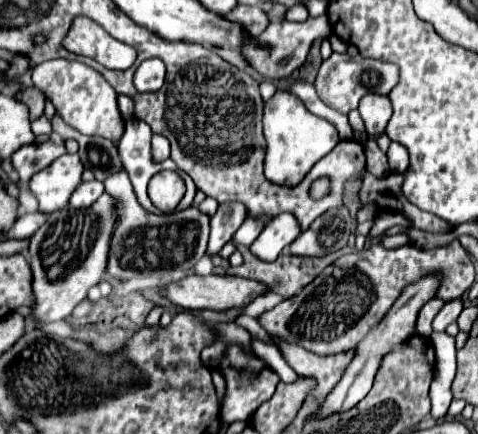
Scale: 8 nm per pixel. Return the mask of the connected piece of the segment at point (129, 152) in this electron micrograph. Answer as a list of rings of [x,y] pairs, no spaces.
[[[132,119],[126,123],[118,151],[120,151],[126,171],[130,175],[130,181],[132,181],[132,187],[134,187],[134,193],[136,193],[140,205],[146,207],[150,213],[162,213],[148,199],[148,193],[146,193],[148,181],[152,179],[152,175],[156,175],[162,169],[178,171],[178,167],[172,161],[154,161],[152,149],[150,149],[150,139],[152,139],[150,127],[144,121]]]

